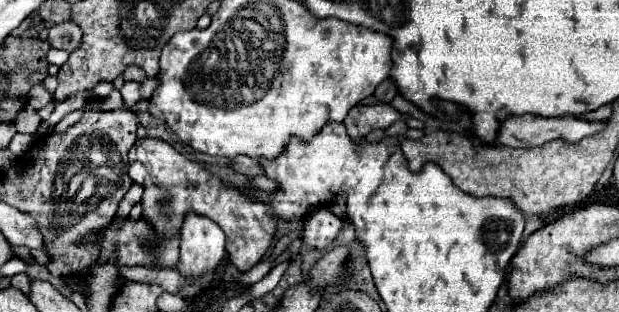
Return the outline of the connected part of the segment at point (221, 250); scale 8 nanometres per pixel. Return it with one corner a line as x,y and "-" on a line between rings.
187,212
181,226
181,264
179,272
201,276
219,266
225,258
225,234
209,218

